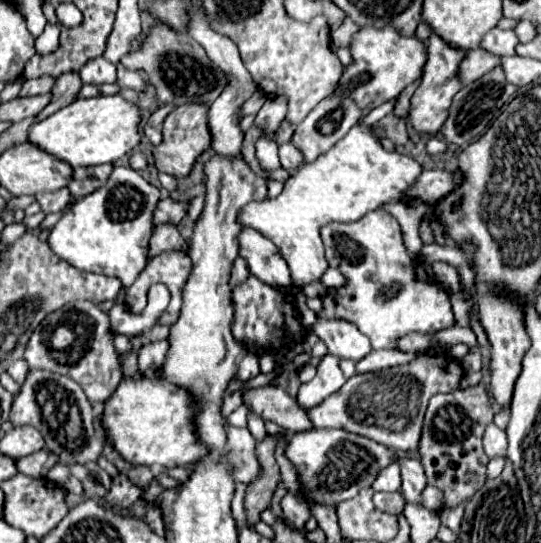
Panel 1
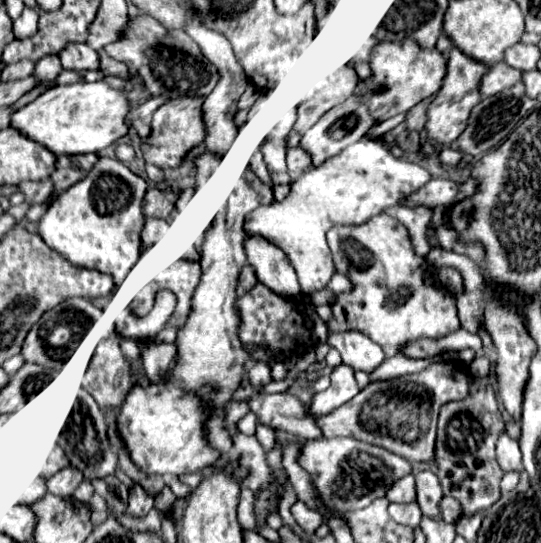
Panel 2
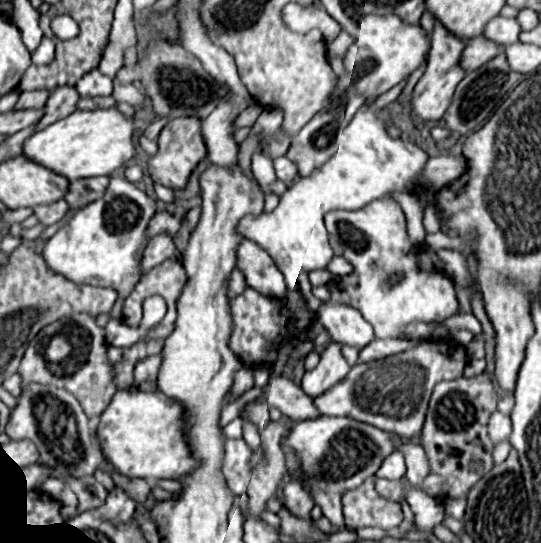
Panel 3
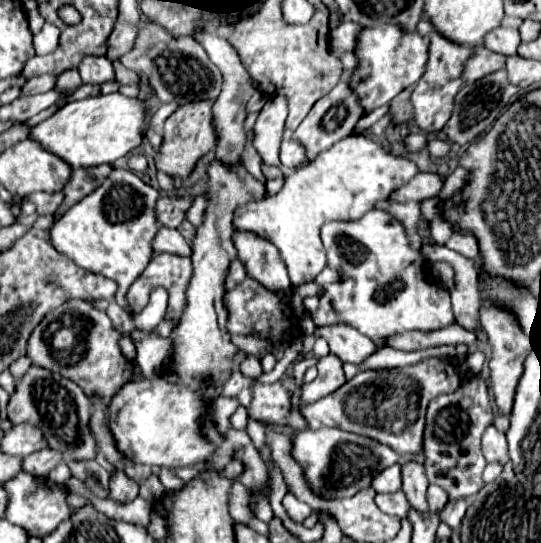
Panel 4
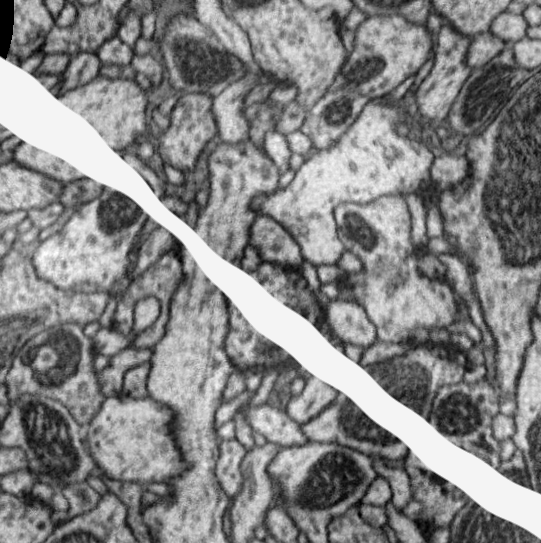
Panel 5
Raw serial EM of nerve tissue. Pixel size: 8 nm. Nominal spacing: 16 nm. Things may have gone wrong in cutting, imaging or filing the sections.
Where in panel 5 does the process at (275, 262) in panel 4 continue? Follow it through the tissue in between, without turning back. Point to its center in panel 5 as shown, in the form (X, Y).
(277, 247)

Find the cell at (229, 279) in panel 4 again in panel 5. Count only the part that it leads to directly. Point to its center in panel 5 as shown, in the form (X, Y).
(251, 260)

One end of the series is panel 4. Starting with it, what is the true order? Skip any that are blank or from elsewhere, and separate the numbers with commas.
4, 2, 1, 3, 5

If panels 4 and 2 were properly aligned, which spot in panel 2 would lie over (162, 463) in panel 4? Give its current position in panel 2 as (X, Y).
(173, 471)

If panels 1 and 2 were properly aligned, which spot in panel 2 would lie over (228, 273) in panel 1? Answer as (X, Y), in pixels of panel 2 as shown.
(237, 280)

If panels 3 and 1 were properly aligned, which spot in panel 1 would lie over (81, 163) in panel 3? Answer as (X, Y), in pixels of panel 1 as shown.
(85, 151)

